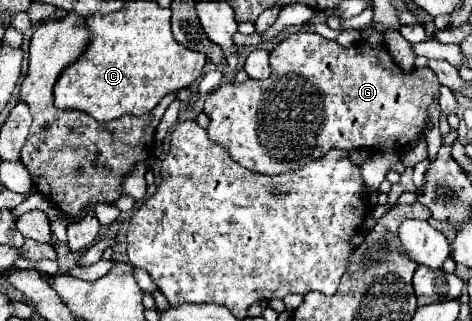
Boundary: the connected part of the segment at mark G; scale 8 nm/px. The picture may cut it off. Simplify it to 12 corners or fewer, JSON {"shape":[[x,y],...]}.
{"shape":[[297,31],[205,101],[211,141],[279,175],[403,149],[439,99],[385,45]]}

